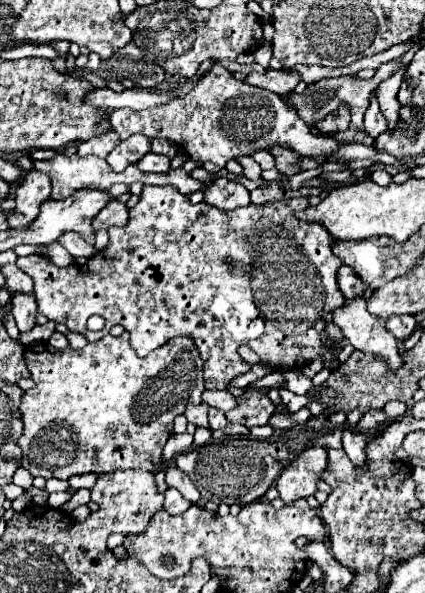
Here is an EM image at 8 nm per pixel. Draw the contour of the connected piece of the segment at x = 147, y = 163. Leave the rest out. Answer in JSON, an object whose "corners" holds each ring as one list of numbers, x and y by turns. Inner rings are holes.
{"corners":[[149,154,147,158,143,158,141,162,139,162,139,170,143,170,143,172,155,172,155,174,165,174,165,172,169,172,169,164,171,164,171,160,167,158,167,156,161,156,161,154]]}

